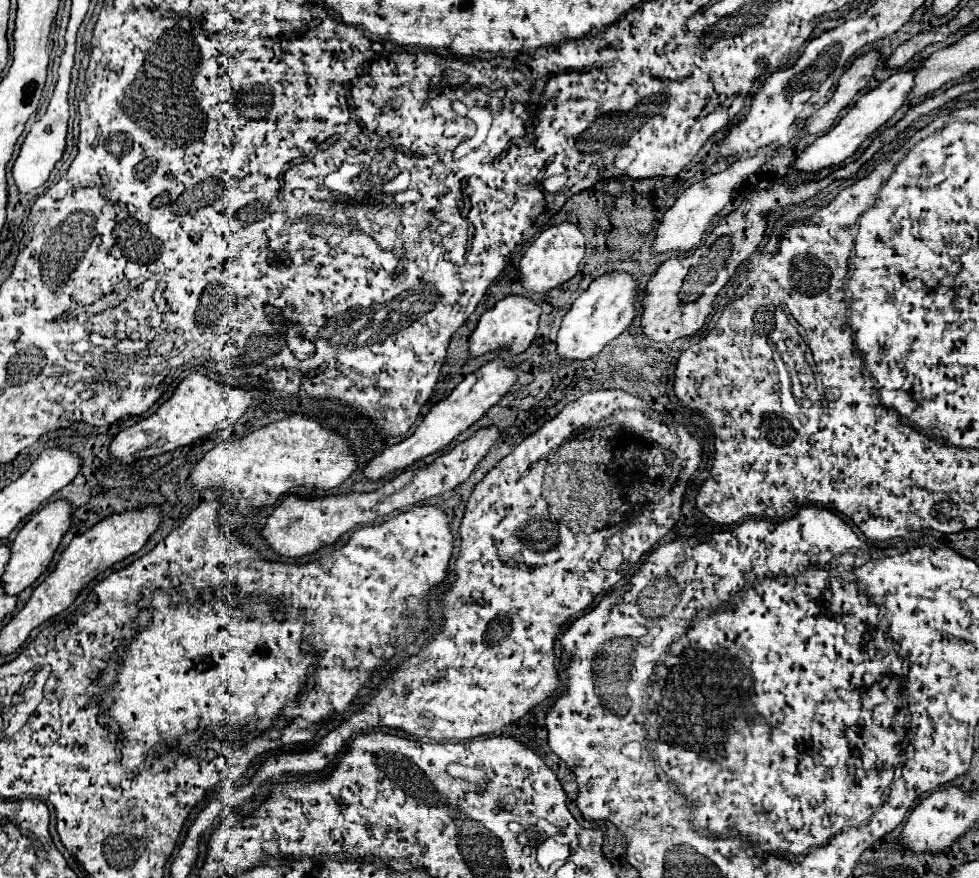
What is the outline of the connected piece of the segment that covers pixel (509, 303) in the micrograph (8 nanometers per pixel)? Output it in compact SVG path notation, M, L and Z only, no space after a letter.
M511 295L511 297L505 297L503 301L497 301L493 309L489 309L487 313L481 315L477 329L469 337L471 357L479 357L483 353L495 351L495 349L509 349L511 353L525 351L537 333L539 315L541 315L541 307L527 297Z

